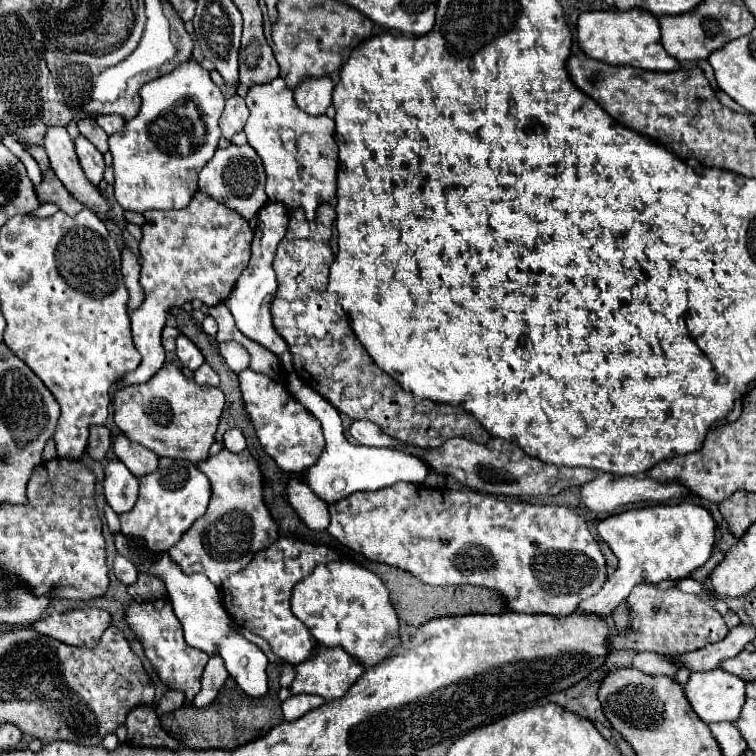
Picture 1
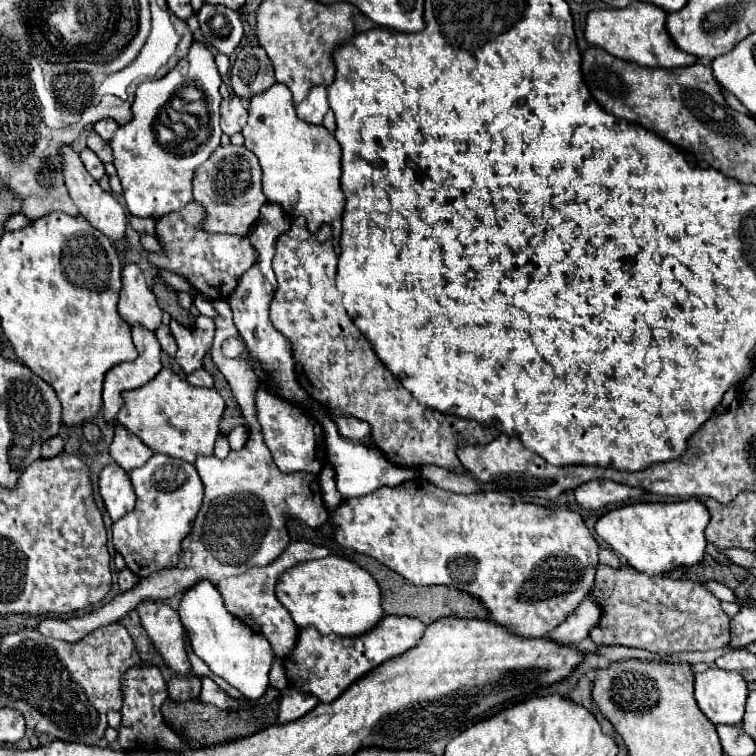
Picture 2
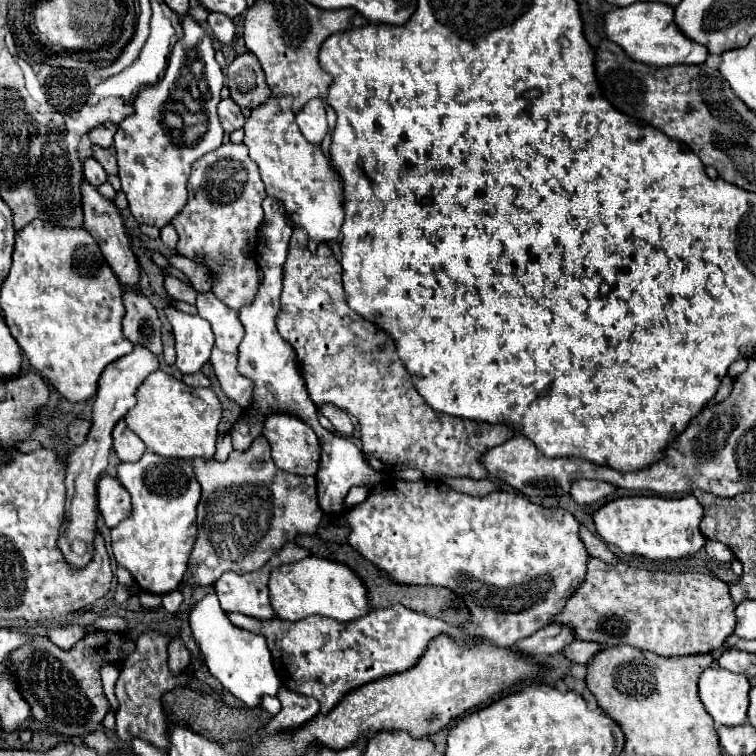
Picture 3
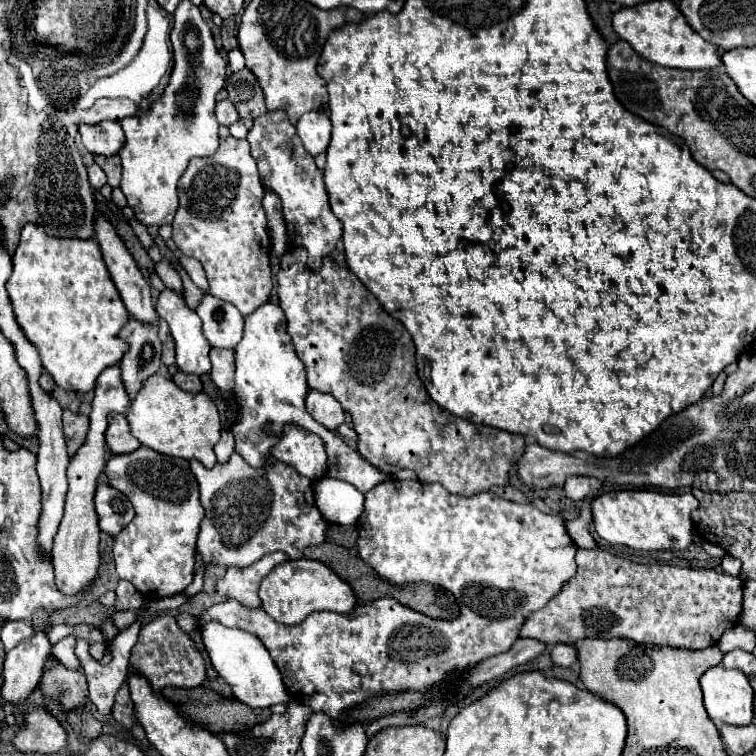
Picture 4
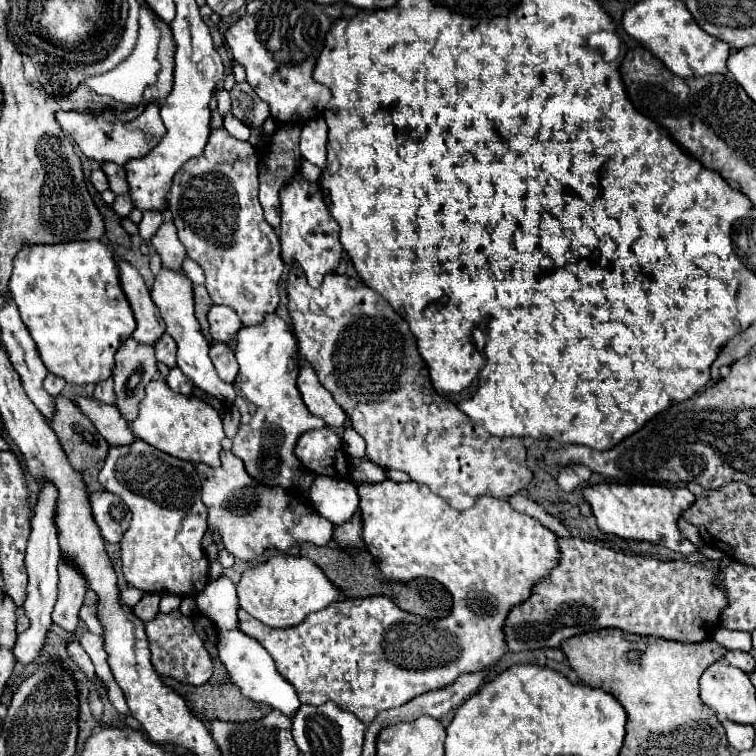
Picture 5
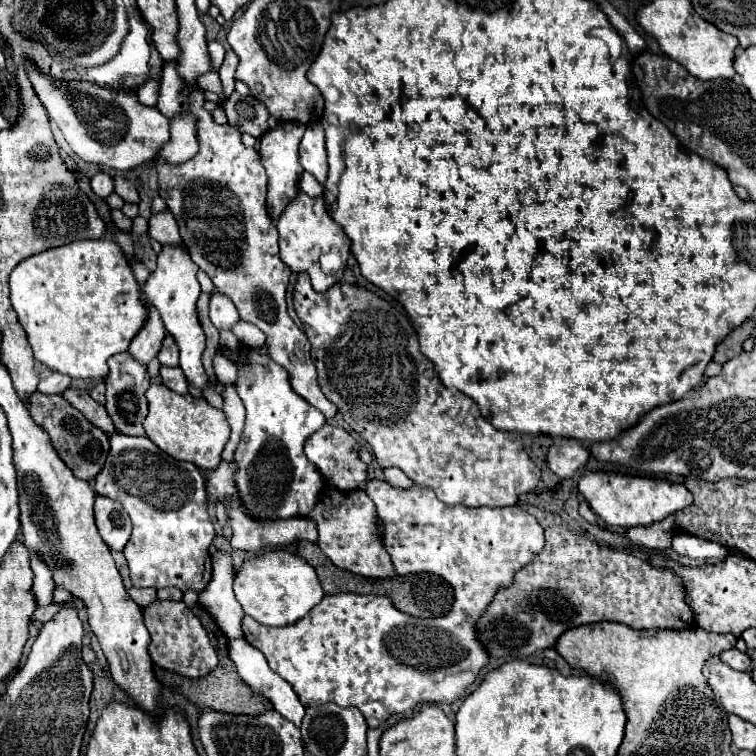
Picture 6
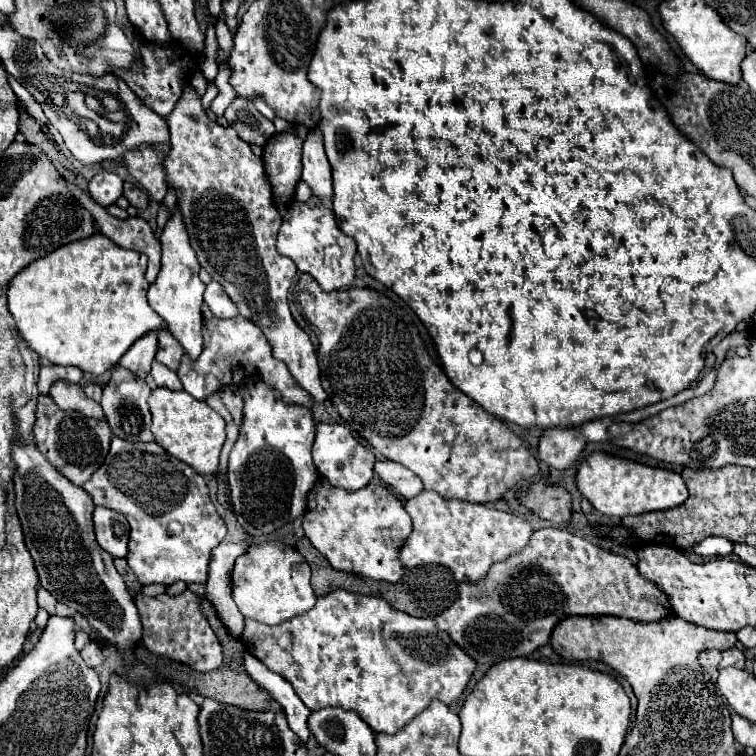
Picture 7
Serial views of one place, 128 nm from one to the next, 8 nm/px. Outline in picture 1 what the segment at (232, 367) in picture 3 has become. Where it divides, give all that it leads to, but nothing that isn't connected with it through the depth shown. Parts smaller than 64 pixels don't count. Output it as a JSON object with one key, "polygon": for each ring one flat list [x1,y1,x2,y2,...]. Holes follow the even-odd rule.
{"polygon":[[248,450,240,454,220,452,216,456,208,456,196,466,210,480,210,504,206,514,192,524,192,528,180,538,168,556,182,568,184,574,202,572,216,586,220,586,230,574,246,568,256,552,274,544,278,540,278,528,264,502,262,470],[290,474,288,480,288,501,296,511,305,525,315,531,323,531,330,524,330,514,328,514,328,504,304,484,304,480,296,474],[140,572,138,574,138,580,128,586,128,594,136,602,146,602,146,600,164,598,166,596,166,588,164,588,164,582,158,580,156,576,146,574,146,572],[80,608,70,612,54,612,40,618,32,628,44,636,70,646,96,646,102,632,110,626,110,612,102,608]]}

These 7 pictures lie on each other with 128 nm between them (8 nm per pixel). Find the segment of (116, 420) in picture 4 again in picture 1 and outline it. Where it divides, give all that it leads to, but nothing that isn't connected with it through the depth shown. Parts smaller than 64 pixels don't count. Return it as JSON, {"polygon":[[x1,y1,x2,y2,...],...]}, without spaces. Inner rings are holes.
{"polygon":[[124,434,114,438,114,454,136,478,154,472,158,466,158,456,152,450,140,446,138,442,130,442]]}

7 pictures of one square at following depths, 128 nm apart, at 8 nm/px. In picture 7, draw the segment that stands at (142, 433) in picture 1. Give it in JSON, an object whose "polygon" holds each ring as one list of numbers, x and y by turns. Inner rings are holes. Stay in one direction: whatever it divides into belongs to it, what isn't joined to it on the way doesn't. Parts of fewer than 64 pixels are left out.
{"polygon":[[168,388,152,390,150,398,150,412,152,412,152,432,156,442,174,458,186,462,202,476,214,474,218,466,218,456,222,444,226,440,226,424,224,418,214,412,206,402,192,398,188,392,172,392]]}

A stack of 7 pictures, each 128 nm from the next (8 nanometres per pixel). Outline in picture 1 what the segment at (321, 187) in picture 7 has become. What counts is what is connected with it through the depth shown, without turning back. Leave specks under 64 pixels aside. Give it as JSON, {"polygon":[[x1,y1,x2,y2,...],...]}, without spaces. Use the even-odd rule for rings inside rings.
{"polygon":[[308,78,294,90,294,98,300,110,310,116,320,116,332,104,332,90,334,84,330,78]]}

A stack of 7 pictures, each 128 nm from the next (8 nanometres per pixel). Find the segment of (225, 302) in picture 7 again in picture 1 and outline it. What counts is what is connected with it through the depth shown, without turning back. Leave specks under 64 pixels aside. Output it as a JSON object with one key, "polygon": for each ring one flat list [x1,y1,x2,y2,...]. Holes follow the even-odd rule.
{"polygon":[[222,342,220,344,220,354,226,360,226,364,230,366,230,370,234,370,236,374,242,372,244,368,248,368,250,356,238,342]]}

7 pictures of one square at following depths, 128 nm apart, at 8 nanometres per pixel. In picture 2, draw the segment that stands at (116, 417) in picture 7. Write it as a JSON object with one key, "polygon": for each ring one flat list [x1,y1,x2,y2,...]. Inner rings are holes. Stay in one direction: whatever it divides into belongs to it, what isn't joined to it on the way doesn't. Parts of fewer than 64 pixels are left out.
{"polygon":[[126,264,122,270,122,290,118,312,126,324,148,328,154,332,162,324,162,310,156,302,156,296,148,288,140,268,136,264]]}

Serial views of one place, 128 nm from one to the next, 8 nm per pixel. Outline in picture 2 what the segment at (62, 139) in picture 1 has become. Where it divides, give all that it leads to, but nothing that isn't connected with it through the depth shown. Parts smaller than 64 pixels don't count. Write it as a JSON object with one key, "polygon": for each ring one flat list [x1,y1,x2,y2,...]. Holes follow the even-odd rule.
{"polygon":[[64,146,62,148,62,156,64,156,64,178,66,178,66,188,70,192,70,198,72,202,78,206,80,214,98,230,98,232,104,232,112,244,120,244,122,238,124,238,124,230,126,230,126,214,124,214,124,208,118,204,118,200,114,196,110,196,104,188,100,188,100,184,96,180,92,180,92,176,88,176,80,156,72,150,72,146]]}

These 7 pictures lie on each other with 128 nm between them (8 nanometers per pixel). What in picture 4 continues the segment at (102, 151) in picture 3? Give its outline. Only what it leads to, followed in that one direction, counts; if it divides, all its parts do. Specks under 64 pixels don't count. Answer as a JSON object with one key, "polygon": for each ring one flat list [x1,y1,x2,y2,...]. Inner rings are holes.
{"polygon":[[96,156,96,164,106,172,108,184,112,188,120,186,120,176,122,176,122,166,120,166,120,156]]}

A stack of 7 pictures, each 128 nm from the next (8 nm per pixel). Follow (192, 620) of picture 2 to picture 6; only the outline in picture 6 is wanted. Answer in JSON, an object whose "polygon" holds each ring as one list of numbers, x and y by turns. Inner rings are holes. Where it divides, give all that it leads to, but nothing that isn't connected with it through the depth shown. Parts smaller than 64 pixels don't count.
{"polygon":[[240,638,240,640,230,640,228,652,230,652,230,658,232,658,232,662,234,662,240,678,252,688,252,692,262,694,264,698,268,698,268,700,274,704,274,708,276,708,284,718,288,718,292,724,296,724,296,726,300,728,300,722,302,722,302,718,304,718,304,710,306,710,306,708,300,704,294,688,292,688,284,678,280,678,276,672,270,670,264,654,262,654,258,648,254,648,252,644,248,644,244,638]]}

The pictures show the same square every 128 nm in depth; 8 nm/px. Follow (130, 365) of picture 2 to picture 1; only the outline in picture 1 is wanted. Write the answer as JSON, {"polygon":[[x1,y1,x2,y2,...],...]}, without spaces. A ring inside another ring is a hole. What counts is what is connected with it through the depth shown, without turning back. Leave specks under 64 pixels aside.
{"polygon":[[194,194,184,210,148,210,144,212,144,218,144,238,140,240,140,284,146,298,140,308,130,312,134,346,142,354,142,362,136,370,124,374,118,388,144,384,164,366,166,352,160,334,172,306,182,306,194,298,206,306,220,304,230,296,238,276,250,260,252,230,248,222,206,194]]}

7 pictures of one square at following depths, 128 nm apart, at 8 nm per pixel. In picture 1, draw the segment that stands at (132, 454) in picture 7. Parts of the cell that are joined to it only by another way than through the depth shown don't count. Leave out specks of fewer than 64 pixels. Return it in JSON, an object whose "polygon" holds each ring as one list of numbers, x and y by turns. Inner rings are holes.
{"polygon":[[160,458,156,472,140,478,140,492,134,508,120,516,122,534,142,542,148,556,168,552,182,534,198,520,210,500,210,482,196,464,176,458]]}

